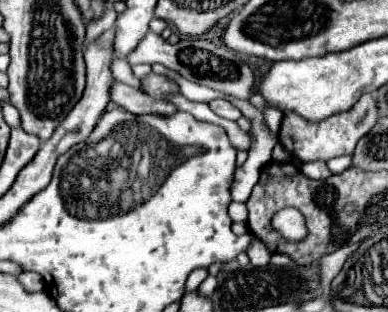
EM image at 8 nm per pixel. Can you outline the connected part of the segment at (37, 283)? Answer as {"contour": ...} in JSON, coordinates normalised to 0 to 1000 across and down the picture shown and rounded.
{"contour":[[[54,872],[49,897],[59,904],[59,917],[70,917],[70,929],[111,929],[111,897],[90,872]]]}

